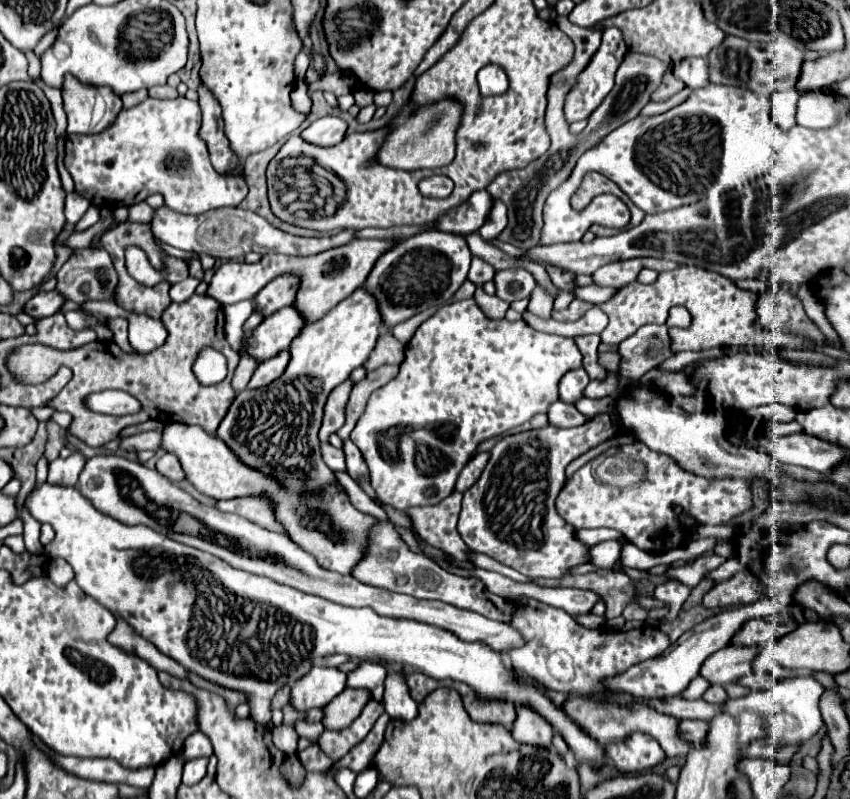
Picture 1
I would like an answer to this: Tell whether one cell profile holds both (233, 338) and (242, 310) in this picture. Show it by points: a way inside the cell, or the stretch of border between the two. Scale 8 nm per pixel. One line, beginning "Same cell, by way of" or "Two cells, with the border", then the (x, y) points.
Same cell, by way of (234, 324)

